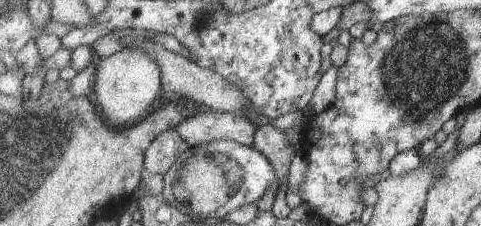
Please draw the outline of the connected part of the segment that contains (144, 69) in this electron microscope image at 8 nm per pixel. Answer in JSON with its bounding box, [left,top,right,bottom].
[94,47,163,127]

